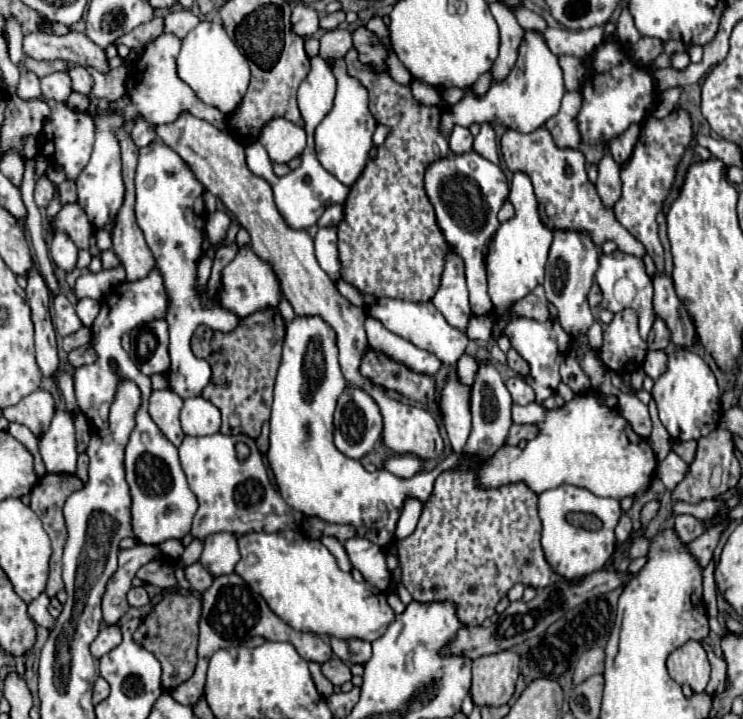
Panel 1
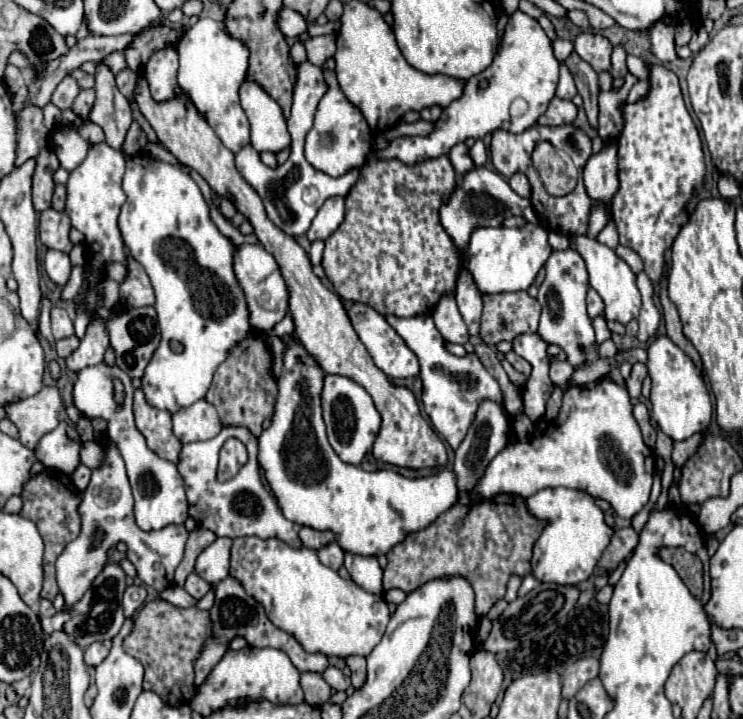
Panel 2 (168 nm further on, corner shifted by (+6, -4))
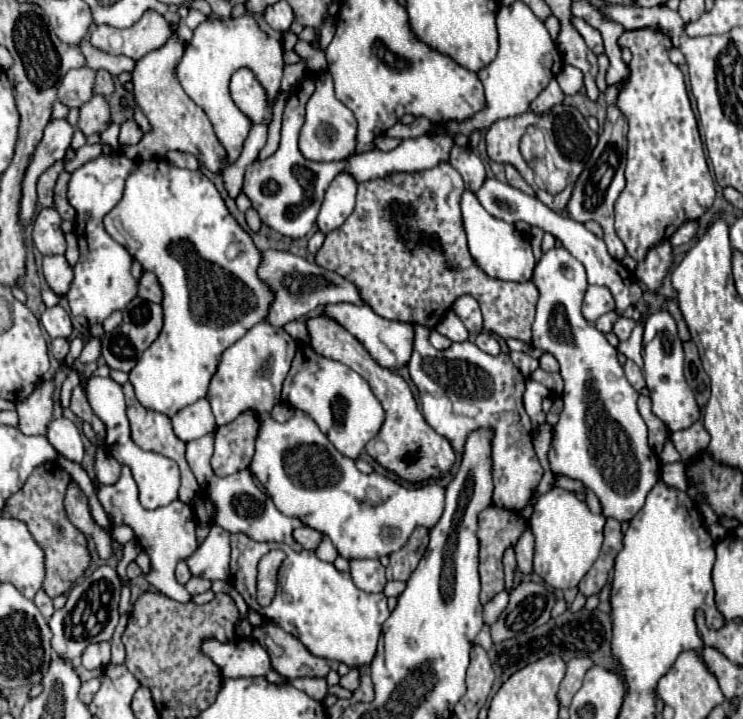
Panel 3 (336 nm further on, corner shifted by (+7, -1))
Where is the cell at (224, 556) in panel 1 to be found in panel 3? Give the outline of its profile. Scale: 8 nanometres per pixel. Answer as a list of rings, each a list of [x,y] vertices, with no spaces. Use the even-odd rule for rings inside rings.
[[[212,524],[206,540],[186,558],[192,576],[208,580],[228,580],[230,570],[230,532]]]

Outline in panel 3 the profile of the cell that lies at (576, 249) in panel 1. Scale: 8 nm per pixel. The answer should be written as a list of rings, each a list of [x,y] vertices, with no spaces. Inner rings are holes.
[[[564,246],[550,248],[548,252],[542,252],[540,260],[536,262],[532,282],[540,290],[540,300],[536,304],[536,320],[532,324],[532,346],[552,354],[558,360],[560,376],[564,380],[564,410],[560,414],[558,424],[554,426],[552,446],[548,452],[550,468],[554,474],[564,474],[568,478],[580,480],[586,488],[590,488],[598,496],[602,504],[602,514],[606,518],[616,518],[618,522],[632,520],[644,506],[646,494],[660,480],[660,466],[652,462],[654,452],[648,446],[648,430],[636,408],[638,392],[626,380],[624,370],[616,358],[616,348],[610,346],[606,336],[596,330],[592,322],[584,320],[580,312],[582,298],[588,288],[586,270],[582,262],[578,262]]]

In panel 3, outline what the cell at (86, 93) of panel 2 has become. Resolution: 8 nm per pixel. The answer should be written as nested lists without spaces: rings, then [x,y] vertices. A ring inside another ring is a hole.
[[[96,94],[88,104],[80,108],[80,120],[78,128],[82,130],[84,136],[92,134],[102,134],[110,124],[110,106],[104,100],[104,96]]]

